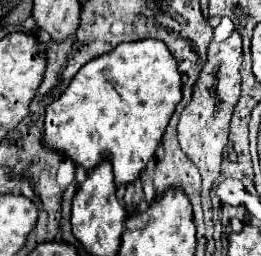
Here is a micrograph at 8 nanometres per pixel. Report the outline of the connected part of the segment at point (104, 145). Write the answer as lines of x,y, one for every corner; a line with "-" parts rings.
161,40
125,42
85,64
61,98
47,106
41,144
85,170
107,160
113,166
115,184
131,184
153,160
179,102
181,74
167,46

